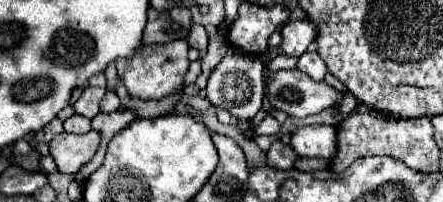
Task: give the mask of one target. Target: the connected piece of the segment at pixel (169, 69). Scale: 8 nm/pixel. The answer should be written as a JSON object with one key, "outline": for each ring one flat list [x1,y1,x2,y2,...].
{"outline":[[184,40,166,42,166,44,148,44,142,46,142,50,132,60,118,60,116,68,122,76,128,94,140,100,160,100,170,94,176,94,182,88,184,76,190,66,188,48,190,48,188,42]]}

